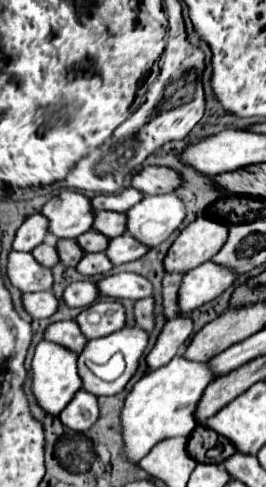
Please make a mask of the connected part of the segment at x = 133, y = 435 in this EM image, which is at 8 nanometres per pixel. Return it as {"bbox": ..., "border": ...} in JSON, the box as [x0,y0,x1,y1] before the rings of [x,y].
{"bbox":[121,348,217,462],"border":[[[183,348],[167,366],[151,370],[147,376],[143,376],[129,392],[121,412],[127,458],[131,462],[139,462],[157,442],[171,436],[189,436],[191,430],[195,430],[199,424],[195,418],[199,398],[203,396],[207,384],[211,384],[215,378],[217,376],[209,362],[187,360],[183,356]]]}

